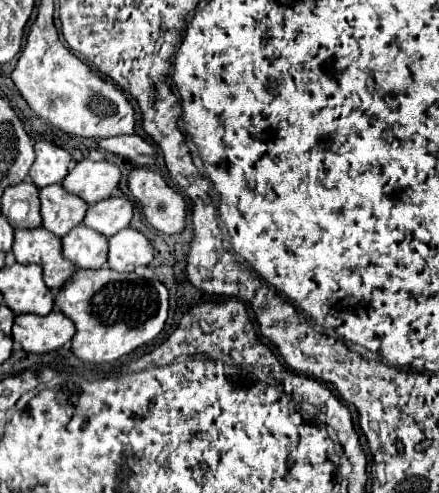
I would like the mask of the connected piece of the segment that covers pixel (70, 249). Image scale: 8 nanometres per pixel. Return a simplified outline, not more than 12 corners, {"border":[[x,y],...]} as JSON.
{"border":[[79,224],[63,238],[77,268],[107,262],[107,238]]}

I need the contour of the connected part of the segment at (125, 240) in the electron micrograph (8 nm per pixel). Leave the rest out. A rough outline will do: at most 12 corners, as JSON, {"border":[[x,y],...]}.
{"border":[[135,228],[109,238],[109,268],[133,272],[155,258]]}

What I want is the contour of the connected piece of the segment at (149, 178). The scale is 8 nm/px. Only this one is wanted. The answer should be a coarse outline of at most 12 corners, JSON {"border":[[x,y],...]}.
{"border":[[133,168],[129,190],[149,224],[179,234],[187,202],[161,174]]}

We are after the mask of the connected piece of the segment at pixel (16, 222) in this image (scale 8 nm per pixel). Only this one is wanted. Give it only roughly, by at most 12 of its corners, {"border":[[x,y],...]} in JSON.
{"border":[[23,180],[3,192],[13,228],[41,226],[39,188]]}

